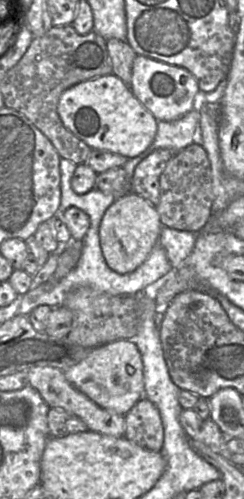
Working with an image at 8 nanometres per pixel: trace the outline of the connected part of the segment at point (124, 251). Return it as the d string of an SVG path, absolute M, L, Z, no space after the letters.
M133 192L117 197L106 210L99 228L100 244L107 265L119 274L133 272L159 242L162 229L156 207L145 198Z

